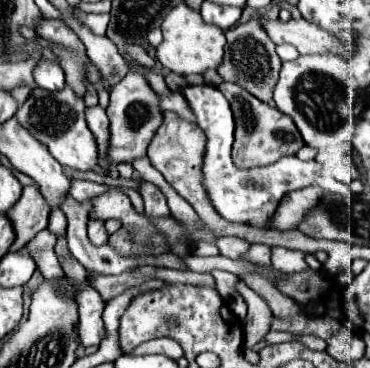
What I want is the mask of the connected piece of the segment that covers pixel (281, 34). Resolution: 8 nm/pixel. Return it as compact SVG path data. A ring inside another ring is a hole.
M299 19L299 21L261 21L269 39L275 43L275 45L283 45L283 43L289 43L293 45L301 55L307 55L307 53L341 53L345 57L345 49L341 47L341 43L329 35L327 31L323 31L321 27L313 25L313 23L307 23L305 19Z

